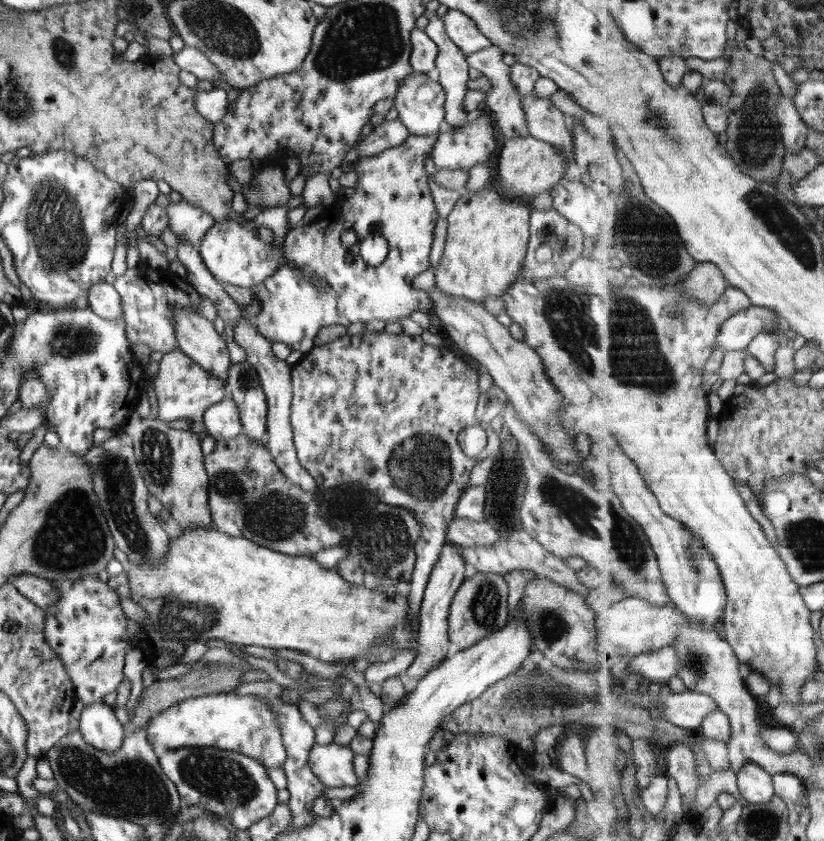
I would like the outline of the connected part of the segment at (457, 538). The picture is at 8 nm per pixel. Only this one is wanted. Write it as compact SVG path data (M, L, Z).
M455 517L448 530L445 530L445 540L452 541L462 546L472 546L472 548L492 548L500 540L498 532L490 526L490 523L473 521Z

